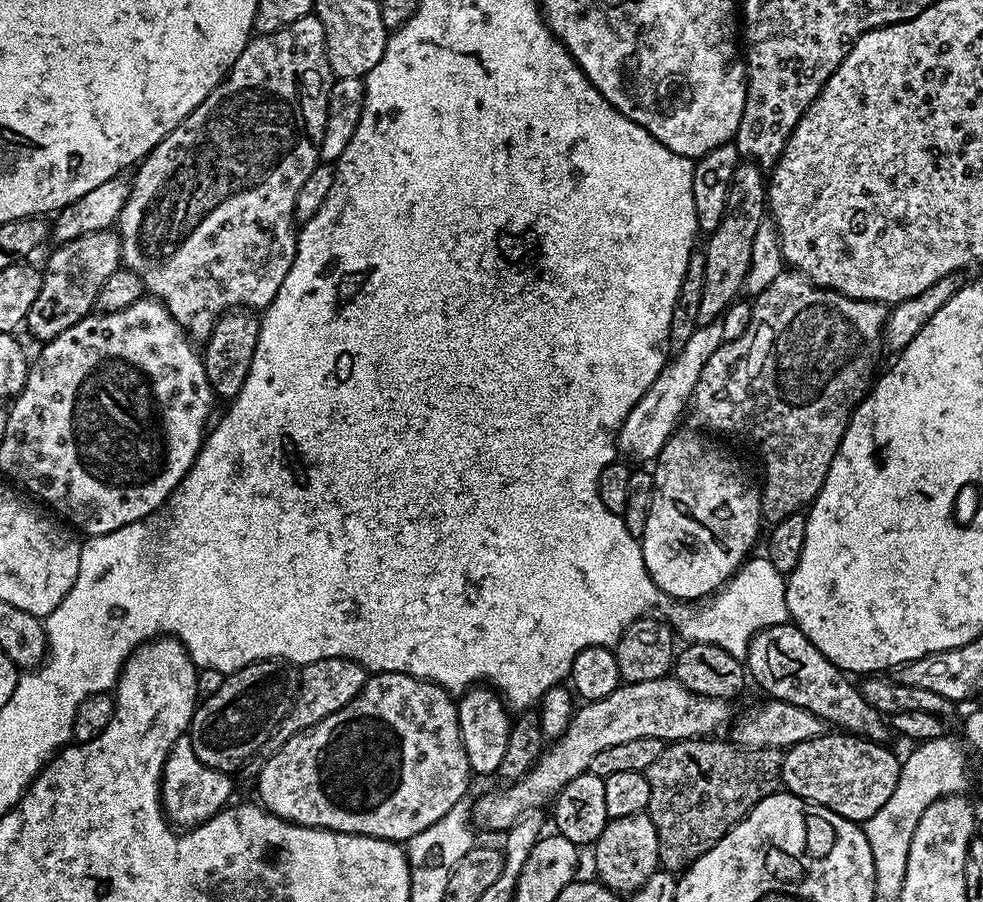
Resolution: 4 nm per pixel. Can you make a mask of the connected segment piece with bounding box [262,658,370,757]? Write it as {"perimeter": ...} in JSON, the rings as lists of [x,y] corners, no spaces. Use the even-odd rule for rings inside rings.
{"perimeter":[[[322,658],[318,662],[310,662],[299,669],[300,685],[298,694],[292,702],[292,708],[282,718],[282,722],[270,734],[270,738],[262,749],[265,757],[273,756],[294,734],[306,730],[310,726],[318,726],[322,718],[330,718],[334,710],[342,710],[346,702],[350,702],[362,690],[370,675],[367,668],[350,658]]]}

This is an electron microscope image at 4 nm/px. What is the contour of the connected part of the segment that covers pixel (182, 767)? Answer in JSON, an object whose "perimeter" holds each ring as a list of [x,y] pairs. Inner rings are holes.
{"perimeter":[[[191,735],[180,736],[178,742],[174,742],[174,746],[166,758],[164,773],[160,775],[160,798],[164,805],[164,815],[180,830],[191,830],[197,824],[204,824],[211,816],[217,816],[231,801],[228,799],[232,796],[232,779],[233,777],[229,773],[206,766],[202,762],[202,758],[198,758],[198,754],[194,754]]]}

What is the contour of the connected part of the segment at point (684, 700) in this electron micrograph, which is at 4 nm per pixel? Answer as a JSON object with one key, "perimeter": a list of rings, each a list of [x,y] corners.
{"perimeter":[[[671,675],[654,678],[654,682],[621,683],[620,688],[614,690],[614,694],[608,695],[607,698],[581,703],[573,711],[572,720],[566,726],[564,733],[555,737],[545,747],[540,759],[532,765],[531,770],[522,779],[513,780],[507,786],[500,786],[504,788],[498,789],[497,792],[488,792],[485,796],[478,797],[476,804],[474,800],[470,808],[471,819],[477,829],[489,828],[492,832],[500,832],[499,834],[507,833],[508,829],[513,828],[523,816],[540,810],[536,808],[542,807],[544,803],[547,805],[564,789],[566,782],[570,782],[574,778],[578,778],[578,774],[588,771],[590,758],[594,758],[594,754],[606,750],[606,746],[619,746],[622,742],[634,742],[634,738],[658,738],[665,742],[708,738],[719,733],[716,731],[724,723],[727,725],[733,719],[732,707],[733,705],[727,700],[706,698],[686,690],[686,686],[682,686]]]}

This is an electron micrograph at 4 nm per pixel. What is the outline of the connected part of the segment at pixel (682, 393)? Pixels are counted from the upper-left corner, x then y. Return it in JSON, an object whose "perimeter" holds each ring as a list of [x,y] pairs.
{"perimeter":[[[719,321],[708,325],[700,325],[686,346],[665,365],[662,371],[651,383],[650,390],[642,396],[630,410],[630,414],[623,420],[622,430],[616,439],[617,451],[629,461],[652,462],[660,455],[662,446],[666,444],[672,433],[679,427],[678,420],[689,405],[693,393],[696,391],[698,378],[710,356],[724,343],[722,326]]]}

